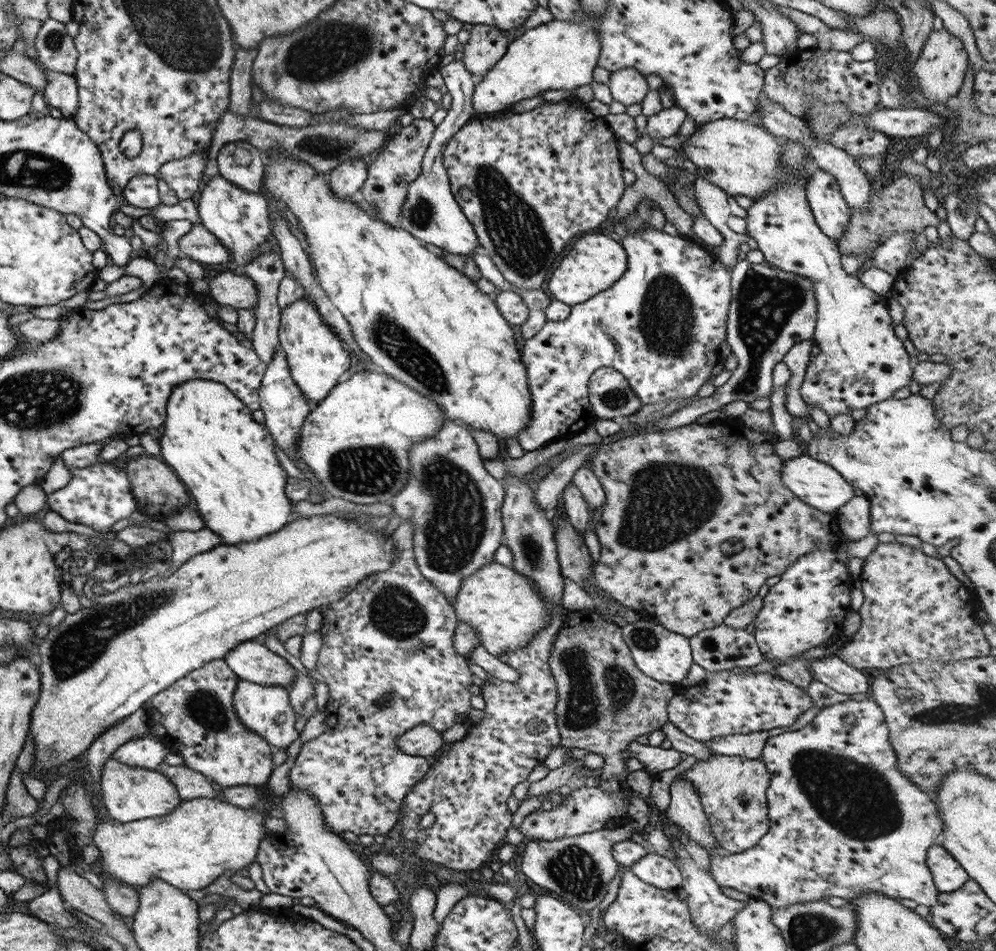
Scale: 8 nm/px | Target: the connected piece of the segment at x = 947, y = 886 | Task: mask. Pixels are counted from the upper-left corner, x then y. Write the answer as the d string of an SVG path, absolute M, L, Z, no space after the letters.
M940 844L927 849L925 862L938 893L953 892L968 879L960 864Z

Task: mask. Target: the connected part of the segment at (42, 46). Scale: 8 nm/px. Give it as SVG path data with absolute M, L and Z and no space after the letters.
M51 18L42 21L34 38L34 51L38 64L47 70L74 77L78 54L63 23Z

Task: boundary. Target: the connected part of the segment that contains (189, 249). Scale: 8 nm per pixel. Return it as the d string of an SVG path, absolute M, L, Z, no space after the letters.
M201 223L192 224L187 234L179 238L177 252L180 256L205 264L221 264L230 260L231 256L213 233Z

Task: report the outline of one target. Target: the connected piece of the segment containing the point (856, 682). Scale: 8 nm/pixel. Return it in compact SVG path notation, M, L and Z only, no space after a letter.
M837 657L811 660L808 671L813 681L822 682L839 694L869 693L870 677L864 671L845 664Z

